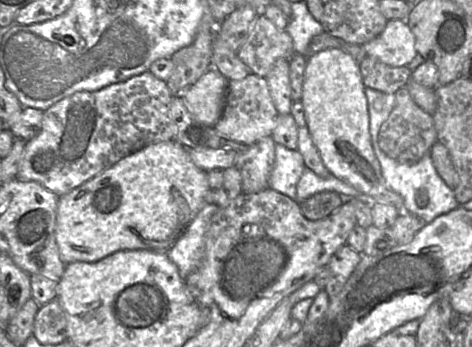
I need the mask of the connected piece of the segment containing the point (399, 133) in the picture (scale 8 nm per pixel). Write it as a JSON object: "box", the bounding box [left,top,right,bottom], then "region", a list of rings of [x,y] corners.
{"box":[379,86,438,165],"region":[[[406,86],[398,89],[394,95],[395,107],[381,126],[379,144],[390,158],[401,164],[412,165],[430,152],[433,144],[438,141],[433,116],[414,102]]]}

